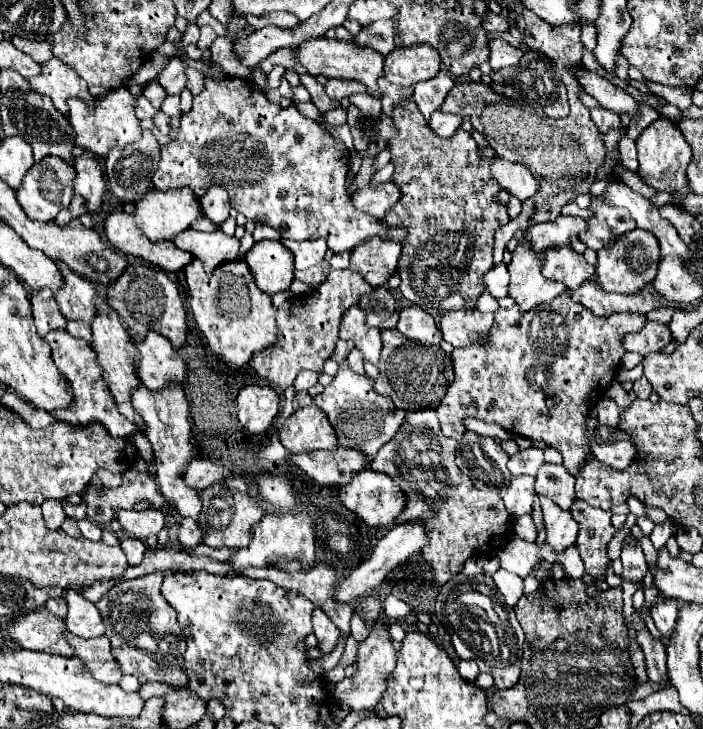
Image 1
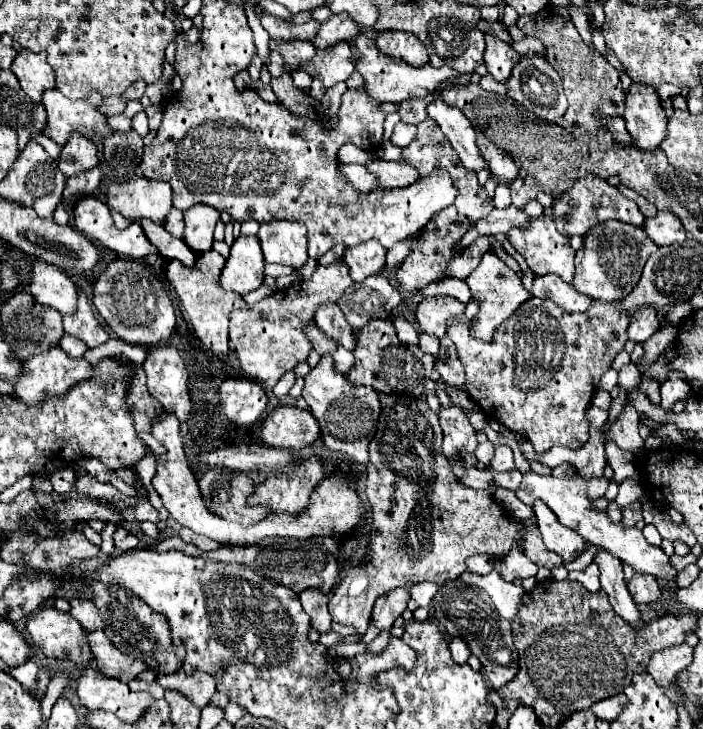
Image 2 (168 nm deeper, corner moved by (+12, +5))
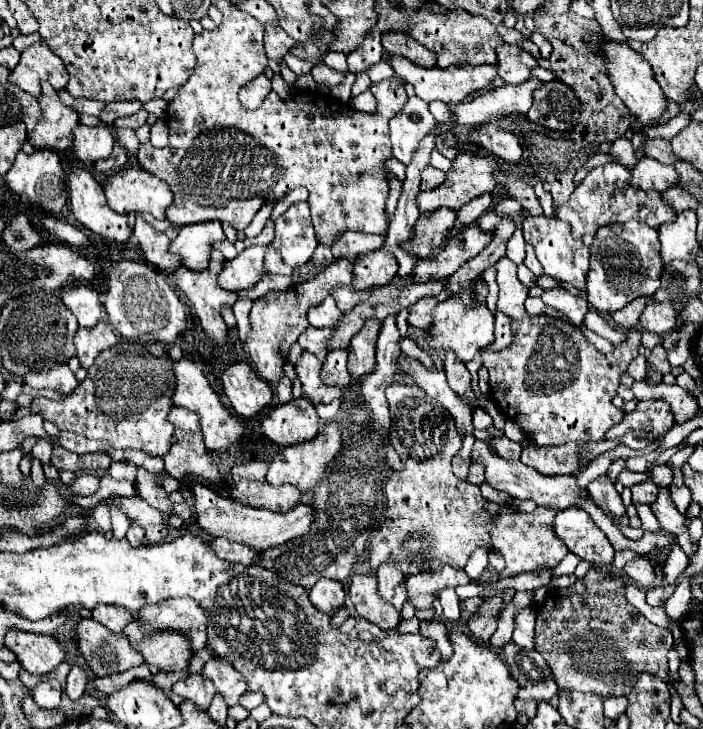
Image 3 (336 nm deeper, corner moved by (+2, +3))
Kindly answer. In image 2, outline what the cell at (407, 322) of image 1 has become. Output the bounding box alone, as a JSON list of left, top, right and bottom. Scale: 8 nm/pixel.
[418,333,438,357]

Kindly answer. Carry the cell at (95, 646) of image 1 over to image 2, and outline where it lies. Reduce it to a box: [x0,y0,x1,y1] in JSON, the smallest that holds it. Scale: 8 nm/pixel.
[86,631,148,683]

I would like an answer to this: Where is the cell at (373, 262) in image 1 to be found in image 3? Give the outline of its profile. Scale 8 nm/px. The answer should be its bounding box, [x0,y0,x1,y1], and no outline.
[352,249,398,291]

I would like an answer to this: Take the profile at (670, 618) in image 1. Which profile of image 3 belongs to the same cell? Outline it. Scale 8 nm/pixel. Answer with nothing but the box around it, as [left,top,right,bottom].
[624,557,656,587]

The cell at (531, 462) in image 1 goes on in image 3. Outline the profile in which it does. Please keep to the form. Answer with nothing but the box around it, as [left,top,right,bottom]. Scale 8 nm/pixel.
[492,435,522,461]

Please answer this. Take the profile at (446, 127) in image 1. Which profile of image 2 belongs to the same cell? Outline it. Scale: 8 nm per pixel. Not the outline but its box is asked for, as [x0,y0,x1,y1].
[428,97,486,171]

